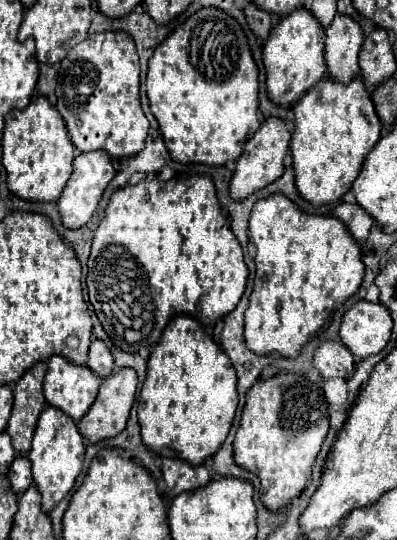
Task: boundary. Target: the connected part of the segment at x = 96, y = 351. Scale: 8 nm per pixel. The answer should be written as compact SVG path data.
M100 338L92 340L86 366L92 368L102 378L106 378L106 376L112 374L112 370L114 370L114 356L112 356L112 352L108 350L108 346Z

